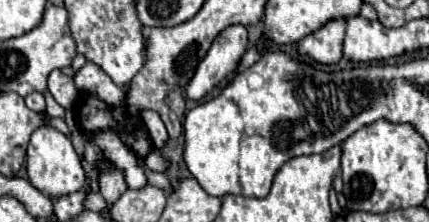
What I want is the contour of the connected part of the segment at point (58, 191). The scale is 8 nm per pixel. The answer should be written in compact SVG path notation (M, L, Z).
M48 125L38 127L28 143L28 155L26 155L26 169L28 169L28 179L30 183L44 195L48 197L62 197L68 193L76 193L80 189L84 189L86 185L86 177L84 177L84 169L80 165L80 157L74 151L70 139Z

